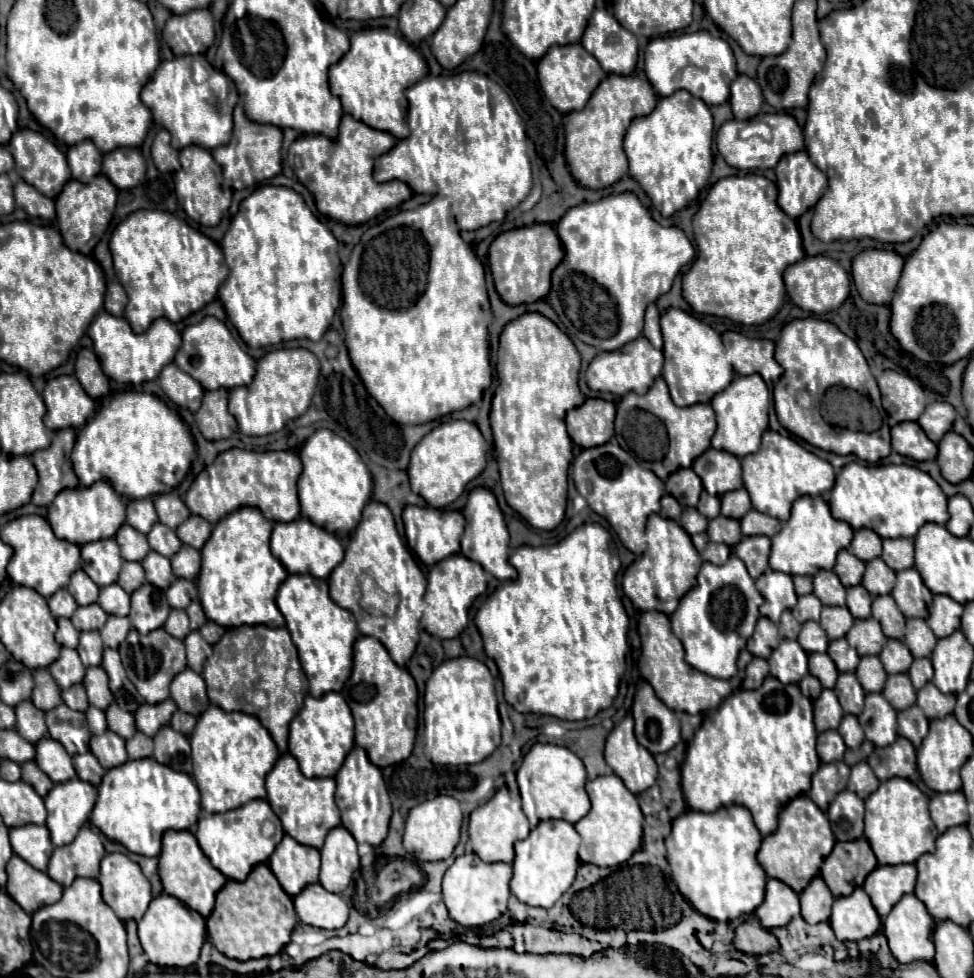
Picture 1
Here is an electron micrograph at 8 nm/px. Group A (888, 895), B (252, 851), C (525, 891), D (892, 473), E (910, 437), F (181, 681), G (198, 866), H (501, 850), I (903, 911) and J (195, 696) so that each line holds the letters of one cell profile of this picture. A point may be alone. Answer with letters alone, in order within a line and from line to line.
A
B
C
D
E
F J
G
H
I

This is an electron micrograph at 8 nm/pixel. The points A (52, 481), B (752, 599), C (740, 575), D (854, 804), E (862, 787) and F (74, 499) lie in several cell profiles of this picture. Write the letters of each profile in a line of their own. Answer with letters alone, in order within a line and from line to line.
A
B C
D
E
F

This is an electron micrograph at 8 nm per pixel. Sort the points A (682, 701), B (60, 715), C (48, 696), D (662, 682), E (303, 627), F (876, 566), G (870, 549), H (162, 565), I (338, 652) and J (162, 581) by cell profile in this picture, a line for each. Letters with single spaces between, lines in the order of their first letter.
A D
B
C
E I
F
G
H J

